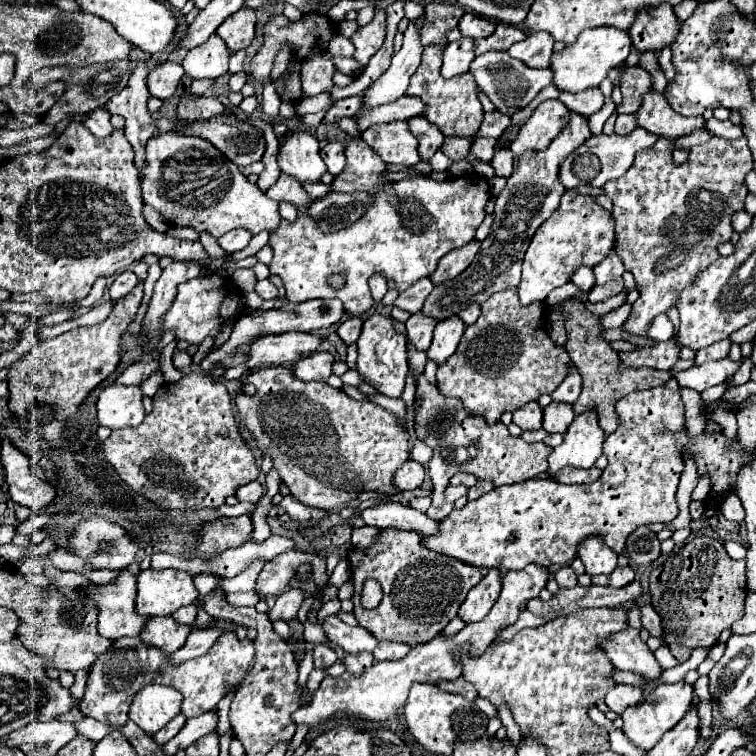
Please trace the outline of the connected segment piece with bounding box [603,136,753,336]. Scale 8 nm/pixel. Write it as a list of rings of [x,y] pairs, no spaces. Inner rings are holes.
[[[713,136],[707,144],[693,146],[689,150],[689,158],[683,164],[675,164],[671,158],[673,140],[659,138],[655,148],[649,152],[639,152],[635,156],[633,166],[613,182],[603,186],[605,194],[613,200],[613,218],[615,218],[615,252],[635,276],[639,298],[631,306],[631,314],[621,326],[631,336],[647,336],[657,314],[665,314],[669,308],[677,308],[681,292],[695,284],[699,274],[719,258],[717,248],[725,242],[731,242],[731,216],[737,210],[745,210],[745,176],[753,170],[753,158],[747,148],[747,140],[723,140]],[[705,222],[705,226],[697,228],[695,224]]]

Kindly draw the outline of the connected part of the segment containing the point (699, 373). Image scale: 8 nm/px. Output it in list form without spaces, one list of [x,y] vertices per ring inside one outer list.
[[[725,356],[725,358],[717,360],[717,362],[707,362],[707,364],[701,364],[701,366],[691,366],[685,372],[673,374],[673,378],[677,378],[679,386],[687,386],[687,388],[693,388],[697,392],[703,392],[709,386],[723,384],[725,380],[729,380],[739,370],[741,364],[743,364],[743,358],[735,362],[729,356]]]

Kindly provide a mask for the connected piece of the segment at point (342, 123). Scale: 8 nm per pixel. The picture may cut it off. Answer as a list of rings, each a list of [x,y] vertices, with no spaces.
[[[341,118],[341,120],[337,122],[337,125],[341,130],[346,132],[349,136],[351,136],[351,138],[359,138],[359,136],[361,136],[361,132],[357,130],[356,123],[352,118]]]

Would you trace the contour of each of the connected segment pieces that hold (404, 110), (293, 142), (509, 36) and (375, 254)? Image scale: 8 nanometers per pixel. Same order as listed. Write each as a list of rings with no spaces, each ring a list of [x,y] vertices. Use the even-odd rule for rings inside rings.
[[[401,96],[395,100],[395,104],[383,104],[383,108],[373,108],[373,112],[367,112],[363,120],[357,120],[359,130],[367,130],[371,124],[381,124],[381,122],[393,122],[393,120],[407,120],[411,116],[423,114],[425,104],[417,96]]]
[[[291,130],[283,146],[279,146],[279,168],[293,176],[299,184],[319,182],[327,166],[319,154],[319,140],[305,130]]]
[[[497,24],[495,32],[487,38],[475,40],[475,54],[483,54],[489,50],[509,50],[511,44],[519,42],[525,38],[525,32],[519,26],[509,26],[509,24]]]
[[[363,140],[351,142],[345,148],[345,156],[345,170],[335,176],[333,190],[371,190],[379,182],[385,190],[375,196],[375,204],[363,214],[363,218],[339,232],[319,232],[305,212],[299,212],[295,222],[283,220],[283,228],[269,238],[275,252],[269,270],[271,274],[281,276],[289,302],[339,298],[347,314],[361,316],[375,303],[368,285],[371,274],[383,272],[387,278],[393,278],[399,292],[407,290],[417,280],[431,276],[447,252],[461,248],[475,238],[475,230],[485,218],[485,204],[491,194],[487,180],[475,174],[445,182],[435,182],[429,176],[385,182],[381,178],[381,160]],[[333,274],[345,278],[343,288],[337,290],[329,286],[329,276]]]

